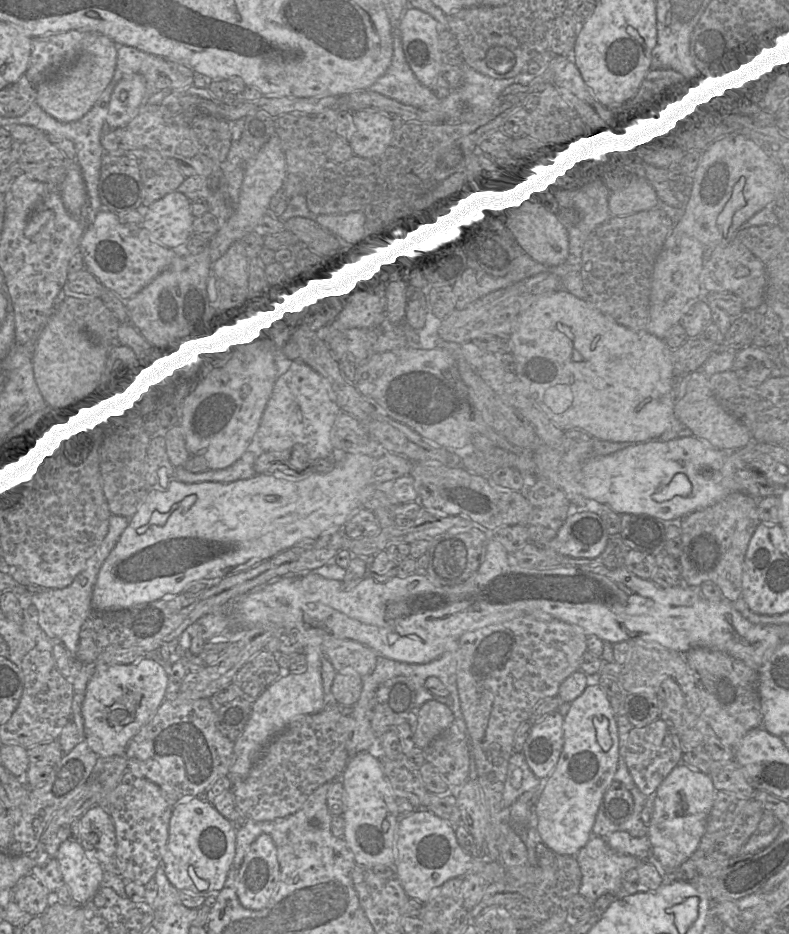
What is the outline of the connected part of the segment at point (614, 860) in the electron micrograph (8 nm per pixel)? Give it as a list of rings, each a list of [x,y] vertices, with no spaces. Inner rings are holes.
[[[593,834],[575,858],[582,873],[580,894],[591,903],[605,894],[628,895],[622,893],[623,879],[627,872],[644,861],[614,851],[605,837]]]

